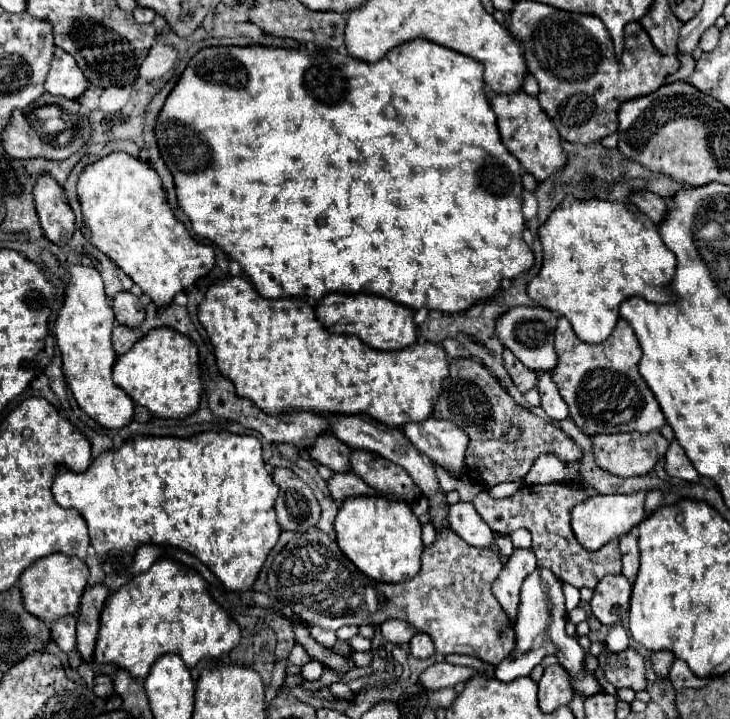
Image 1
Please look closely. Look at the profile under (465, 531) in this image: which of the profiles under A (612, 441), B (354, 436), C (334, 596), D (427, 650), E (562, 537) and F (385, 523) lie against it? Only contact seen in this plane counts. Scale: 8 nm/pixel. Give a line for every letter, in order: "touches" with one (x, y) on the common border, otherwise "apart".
A: apart
B: touches (447, 516)
C: touches (464, 540)
D: apart
E: touches (482, 517)
F: apart

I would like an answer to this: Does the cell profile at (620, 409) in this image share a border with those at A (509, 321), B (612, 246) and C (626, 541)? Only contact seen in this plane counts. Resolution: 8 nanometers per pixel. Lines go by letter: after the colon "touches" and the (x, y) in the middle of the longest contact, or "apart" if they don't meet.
A: touches (554, 345)
B: touches (580, 338)
C: apart

